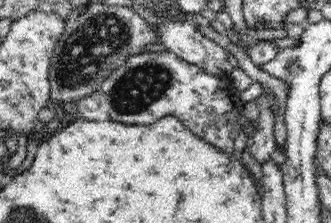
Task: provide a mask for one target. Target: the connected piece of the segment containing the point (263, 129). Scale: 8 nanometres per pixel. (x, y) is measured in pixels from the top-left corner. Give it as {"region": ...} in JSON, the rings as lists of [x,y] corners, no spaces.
{"region":[[[266,90],[256,100],[260,110],[258,131],[252,135],[252,142],[247,148],[260,165],[266,165],[267,159],[270,159],[270,155],[276,149],[274,131],[276,116],[272,108],[270,108],[270,105],[272,105],[272,96]]]}

